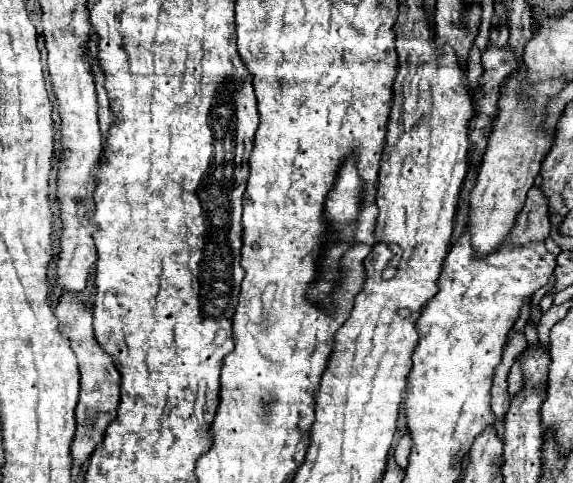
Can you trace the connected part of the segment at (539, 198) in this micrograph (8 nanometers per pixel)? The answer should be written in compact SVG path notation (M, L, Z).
M531 187L527 195L525 209L519 213L517 223L507 237L511 245L527 245L545 241L549 235L549 213L547 213L547 199L539 187Z

